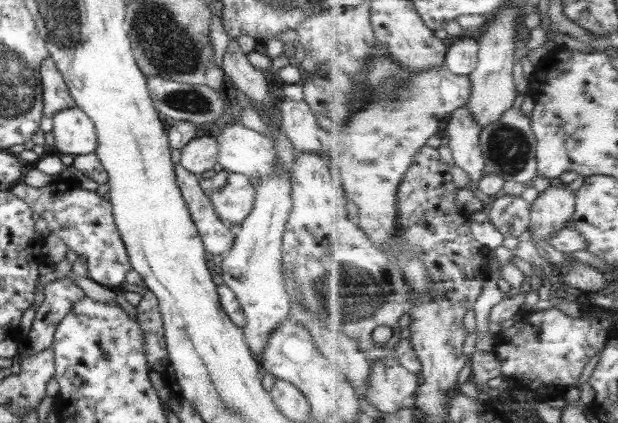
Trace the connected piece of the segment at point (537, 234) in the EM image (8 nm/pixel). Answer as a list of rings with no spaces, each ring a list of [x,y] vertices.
[[[549,186],[540,192],[539,197],[532,203],[532,227],[535,239],[547,242],[559,231],[567,227],[576,213],[576,192],[569,187]]]

